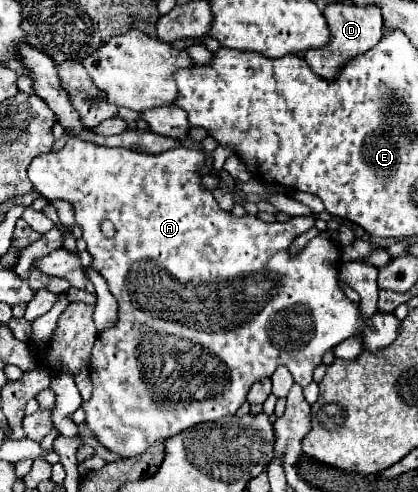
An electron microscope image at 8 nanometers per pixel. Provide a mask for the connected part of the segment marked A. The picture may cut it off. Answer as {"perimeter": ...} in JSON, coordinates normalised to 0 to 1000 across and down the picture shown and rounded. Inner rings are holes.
{"perimeter":[[[172,278],[158,287],[158,295],[144,307],[134,307],[134,311],[120,307],[120,311],[105,311],[96,319],[81,319],[72,339],[67,339],[72,368],[110,404],[120,404],[120,409],[153,404],[153,409],[167,409],[177,417],[182,453],[196,461],[196,470],[201,470],[196,482],[211,494],[211,514],[225,522],[220,543],[239,551],[239,559],[258,575],[263,596],[282,612],[282,652],[268,665],[239,673],[234,689],[225,697],[220,734],[215,734],[220,807],[196,819],[196,831],[206,835],[206,868],[230,884],[239,904],[249,904],[258,917],[268,917],[297,933],[330,929],[373,896],[407,892],[407,888],[416,888],[416,884],[426,884],[426,880],[435,880],[435,876],[445,876],[474,860],[522,856],[531,848],[560,843],[565,831],[589,815],[589,803],[593,803],[593,791],[603,787],[603,778],[612,778],[632,766],[646,766],[665,742],[689,746],[703,774],[713,783],[732,787],[746,774],[746,754],[756,750],[756,742],[770,738],[770,722],[785,709],[799,709],[823,689],[842,685],[847,677],[861,677],[871,685],[871,705],[885,713],[900,713],[900,709],[933,701],[952,681],[957,652],[933,636],[900,636],[880,661],[861,648],[856,620],[833,612],[833,604],[823,600],[823,591],[809,579],[813,506],[785,482],[780,470],[761,474],[732,498],[732,506],[718,518],[708,518],[708,522],[689,518],[694,490],[751,457],[746,441],[699,441],[684,453],[665,453],[665,449],[636,453],[636,449],[603,441],[603,437],[565,441],[550,429],[536,429],[517,413],[507,392],[478,376],[474,339],[488,335],[488,323],[493,319],[483,307],[445,303],[445,299],[407,303],[402,311],[383,311],[383,315],[349,315],[349,311],[325,311],[325,307],[287,303],[287,299],[249,299],[249,295],[230,295],[230,291],[196,287],[187,278]],[[249,445],[263,445],[278,461],[278,478],[268,486],[254,486],[239,470],[239,453]]]}

